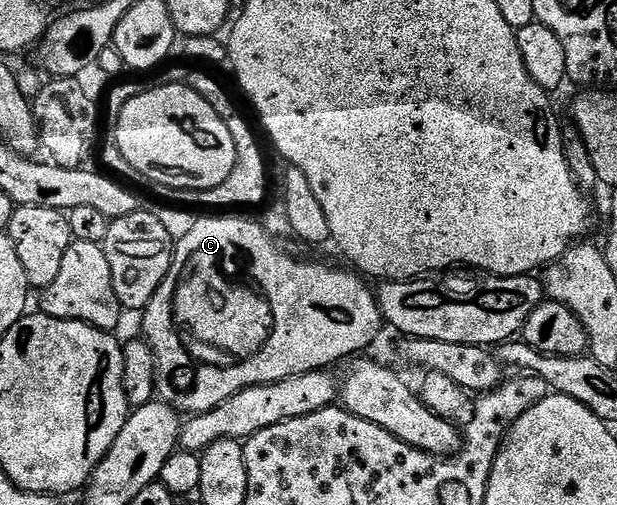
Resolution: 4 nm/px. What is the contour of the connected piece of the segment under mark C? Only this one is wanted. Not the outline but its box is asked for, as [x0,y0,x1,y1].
[141,214,384,414]

